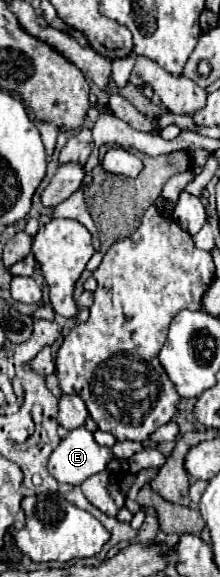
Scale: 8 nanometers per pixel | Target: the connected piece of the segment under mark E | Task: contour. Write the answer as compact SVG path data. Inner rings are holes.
M84 426L68 432L66 438L48 456L48 472L62 484L82 484L92 474L106 470L112 460L112 452L106 446L96 444L92 432Z

